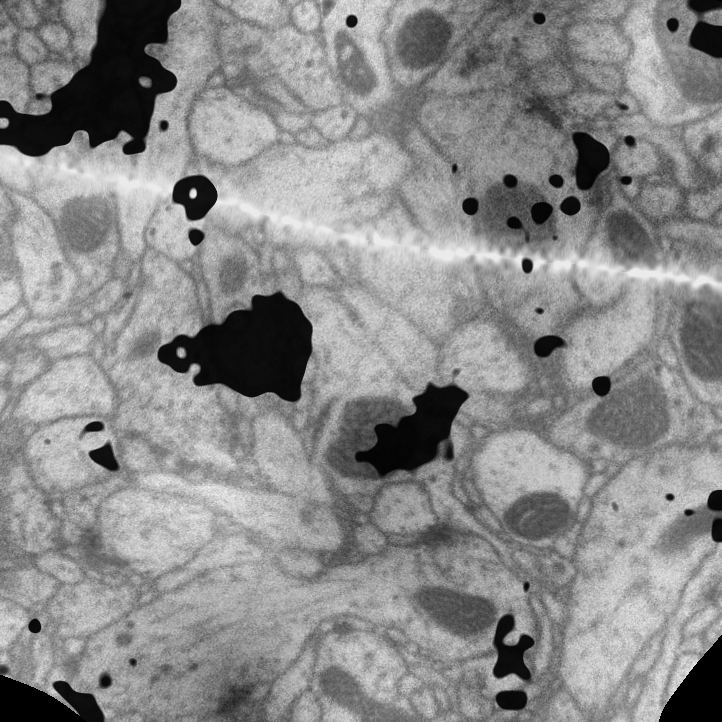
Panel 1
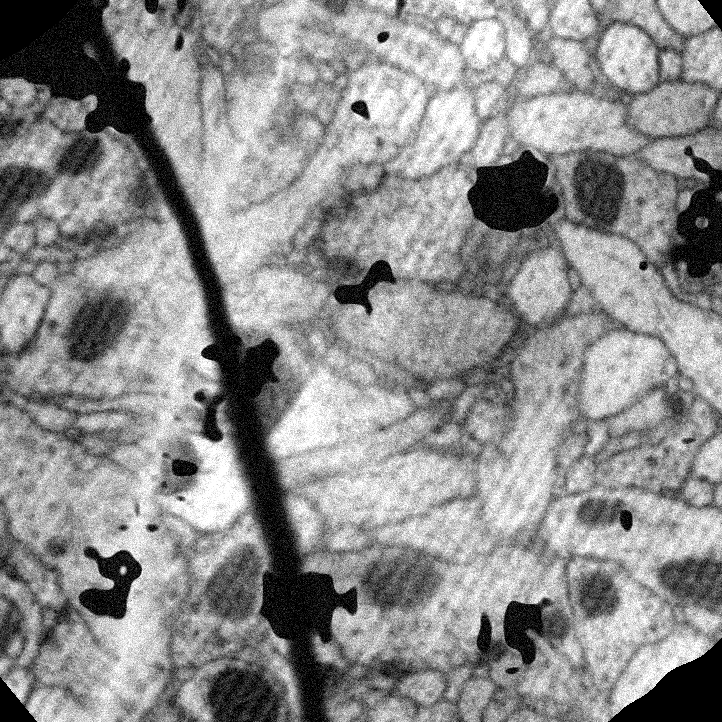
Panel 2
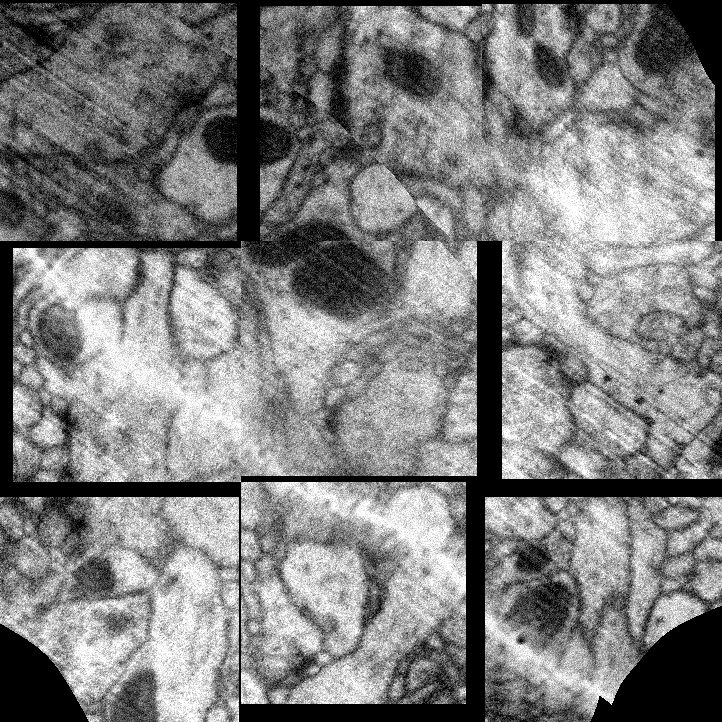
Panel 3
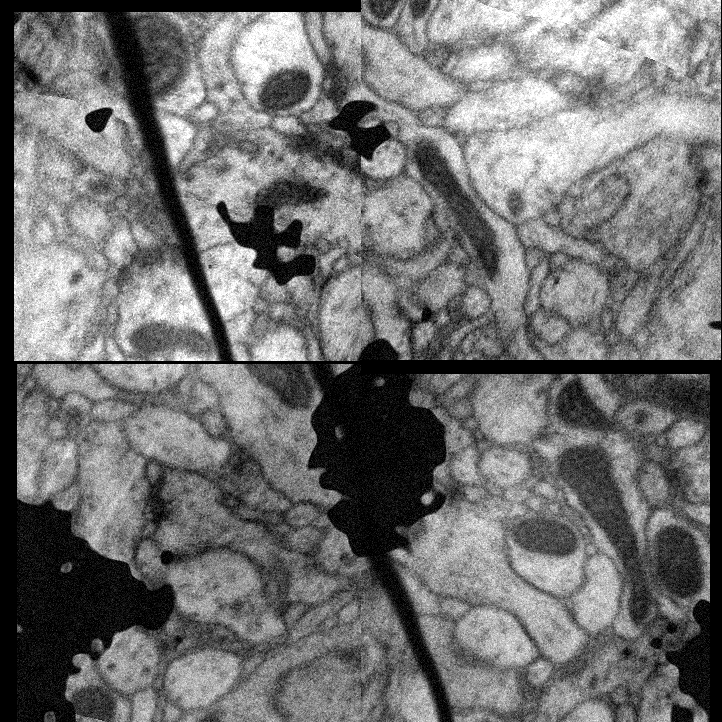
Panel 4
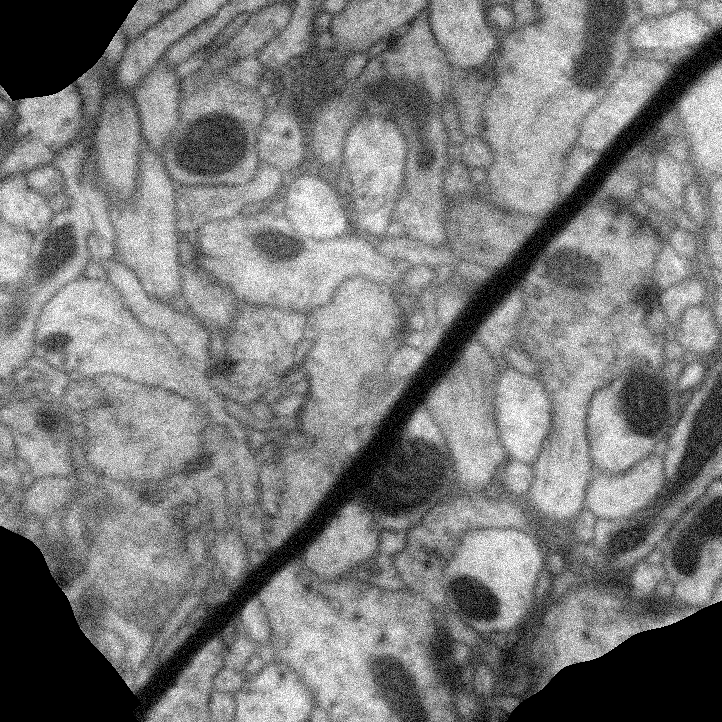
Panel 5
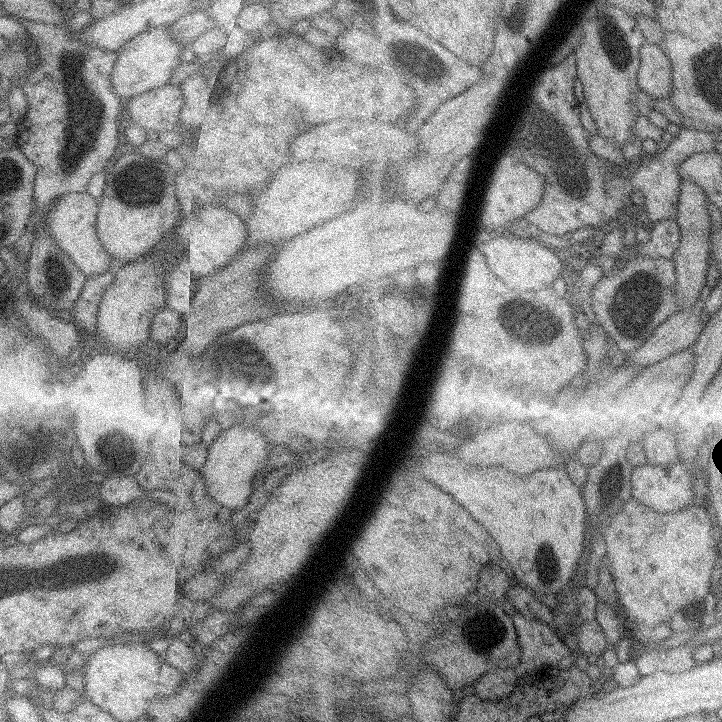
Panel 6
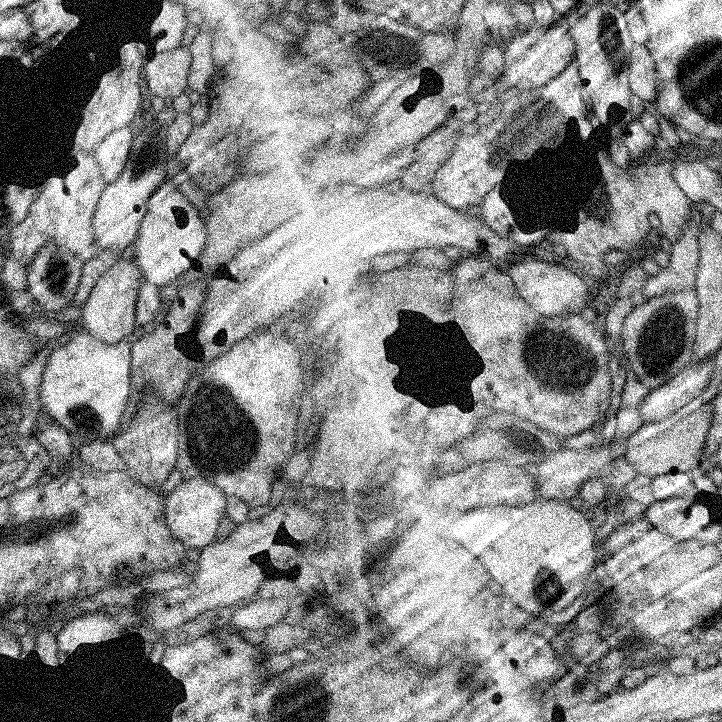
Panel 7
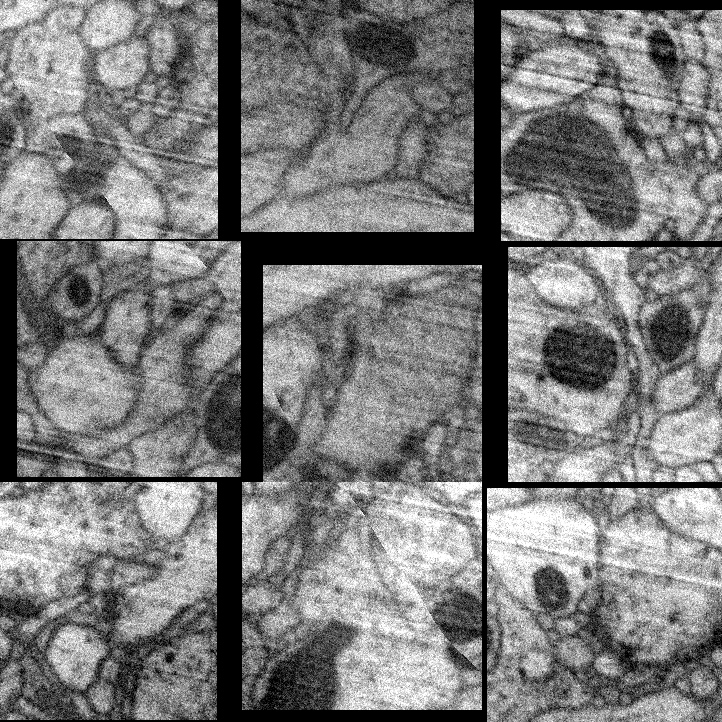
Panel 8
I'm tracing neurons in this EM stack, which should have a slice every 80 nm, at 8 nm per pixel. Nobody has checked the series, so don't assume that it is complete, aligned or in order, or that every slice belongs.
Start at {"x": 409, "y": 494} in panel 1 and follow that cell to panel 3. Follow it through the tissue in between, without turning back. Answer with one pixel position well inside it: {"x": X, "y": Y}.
{"x": 384, "y": 195}

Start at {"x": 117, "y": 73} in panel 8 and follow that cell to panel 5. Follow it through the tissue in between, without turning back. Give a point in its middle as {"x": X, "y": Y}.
{"x": 698, "y": 330}

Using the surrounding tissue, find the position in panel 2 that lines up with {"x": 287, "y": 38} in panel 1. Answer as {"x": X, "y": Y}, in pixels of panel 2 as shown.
{"x": 689, "y": 459}

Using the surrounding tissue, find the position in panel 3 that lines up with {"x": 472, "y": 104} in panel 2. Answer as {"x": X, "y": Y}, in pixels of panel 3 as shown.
{"x": 643, "y": 458}

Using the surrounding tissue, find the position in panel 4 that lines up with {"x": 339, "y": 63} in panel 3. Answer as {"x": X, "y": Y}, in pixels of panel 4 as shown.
{"x": 321, "y": 165}

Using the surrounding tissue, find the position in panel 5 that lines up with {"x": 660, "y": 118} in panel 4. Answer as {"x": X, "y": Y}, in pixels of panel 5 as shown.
{"x": 202, "y": 400}

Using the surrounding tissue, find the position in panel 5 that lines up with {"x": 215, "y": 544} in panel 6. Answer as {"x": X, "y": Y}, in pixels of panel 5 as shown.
{"x": 281, "y": 587}

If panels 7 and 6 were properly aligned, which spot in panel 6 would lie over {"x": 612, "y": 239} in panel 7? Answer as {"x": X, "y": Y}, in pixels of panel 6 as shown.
{"x": 588, "y": 216}

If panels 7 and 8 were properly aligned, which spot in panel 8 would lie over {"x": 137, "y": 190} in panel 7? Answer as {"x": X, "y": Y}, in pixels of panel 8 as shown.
{"x": 98, "y": 174}

